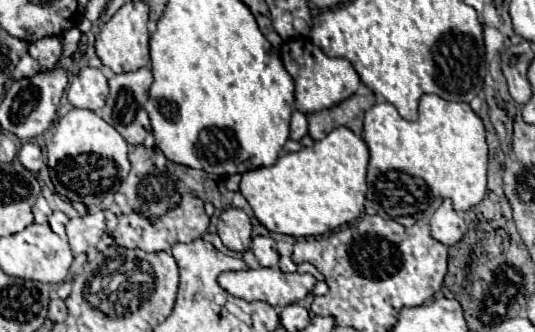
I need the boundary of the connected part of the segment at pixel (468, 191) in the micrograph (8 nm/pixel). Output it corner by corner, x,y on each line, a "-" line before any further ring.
423,95
417,121
405,121
391,103
375,103
365,113
363,139
371,153
367,205
381,217
411,225
431,217
447,197
457,211
467,211
485,195
485,127
467,103
445,101
439,95

